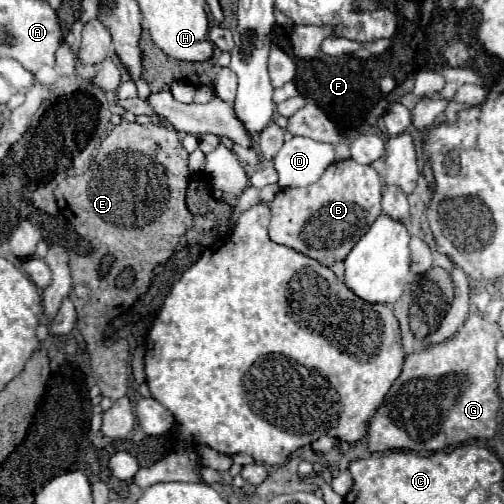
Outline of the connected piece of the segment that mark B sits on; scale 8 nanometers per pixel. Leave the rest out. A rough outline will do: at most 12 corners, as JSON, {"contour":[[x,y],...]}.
{"contour":[[372,165],[270,203],[270,239],[330,267],[382,213]]}

